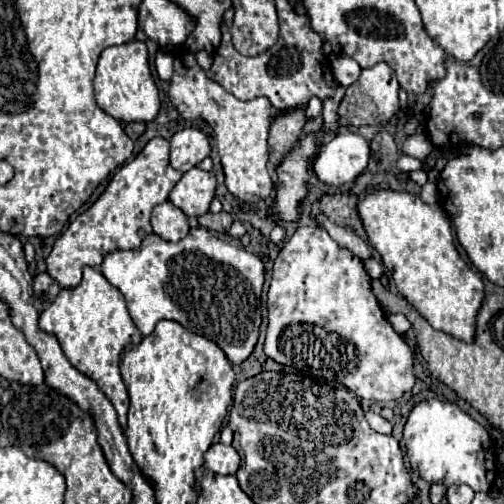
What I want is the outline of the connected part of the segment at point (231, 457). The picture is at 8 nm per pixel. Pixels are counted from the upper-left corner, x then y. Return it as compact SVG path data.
M221 442L213 444L205 452L205 460L207 460L207 468L215 474L235 474L241 464L237 450L233 446L225 446Z

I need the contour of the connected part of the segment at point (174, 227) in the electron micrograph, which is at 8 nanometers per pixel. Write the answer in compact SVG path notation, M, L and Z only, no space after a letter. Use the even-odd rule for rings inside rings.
M163 202L153 208L151 226L157 236L161 236L163 240L169 240L169 242L177 242L177 240L185 238L189 232L187 216L177 206L171 206L171 202Z

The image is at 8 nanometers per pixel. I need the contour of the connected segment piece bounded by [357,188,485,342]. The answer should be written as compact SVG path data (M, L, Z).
M391 188L387 190L373 190L367 192L359 204L357 204L359 216L363 220L365 232L369 236L369 242L373 248L381 254L383 264L391 270L393 280L397 284L397 290L401 296L407 298L407 302L427 318L427 322L445 332L451 334L459 340L473 342L475 334L475 316L477 310L483 302L483 282L481 278L461 260L459 252L455 250L453 244L453 234L451 234L451 224L445 214L445 210L439 204L425 204L419 196L409 194L409 192L395 192Z

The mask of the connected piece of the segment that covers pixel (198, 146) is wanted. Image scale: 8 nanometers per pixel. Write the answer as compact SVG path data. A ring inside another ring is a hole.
M183 128L171 138L171 166L185 174L211 154L207 136L197 128Z

